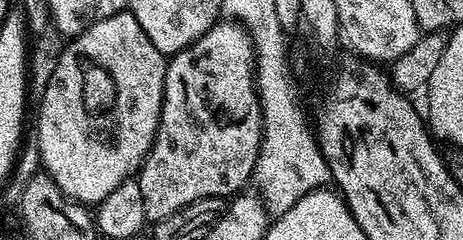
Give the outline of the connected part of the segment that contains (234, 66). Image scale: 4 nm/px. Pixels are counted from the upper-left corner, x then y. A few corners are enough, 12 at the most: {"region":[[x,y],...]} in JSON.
{"region":[[217,22],[168,60],[148,221],[252,180],[256,51]]}

